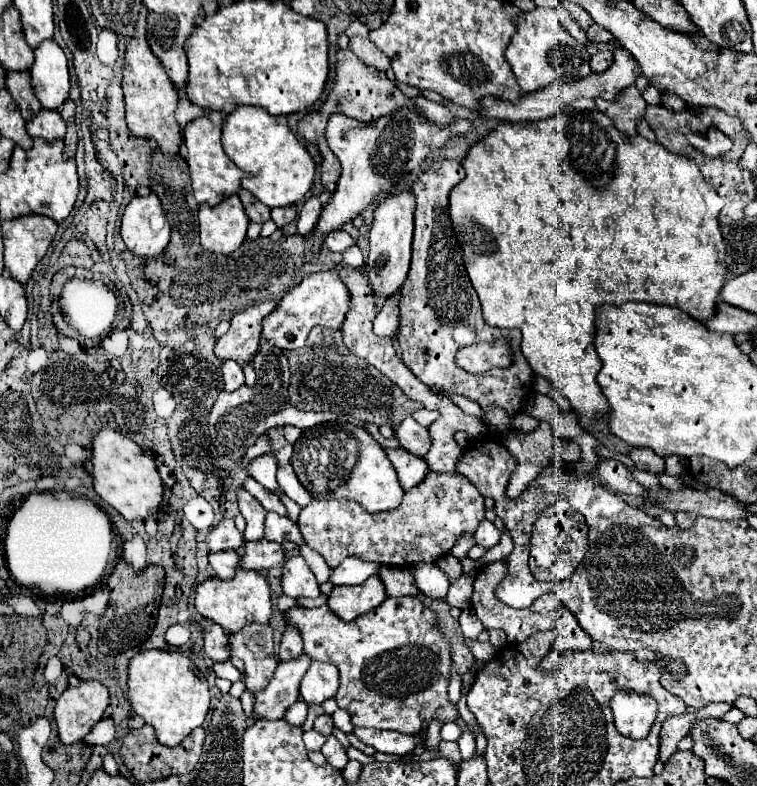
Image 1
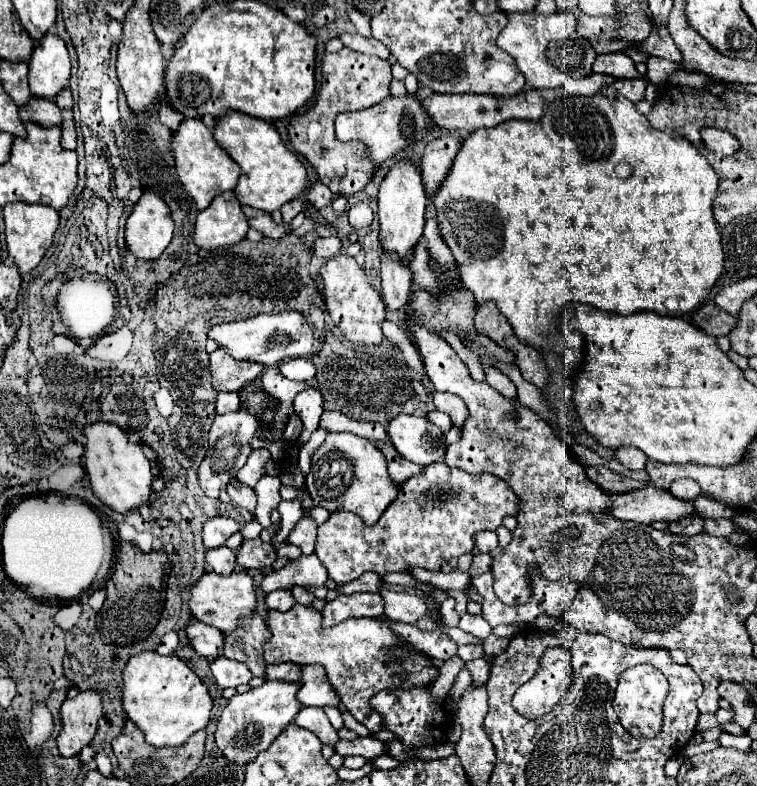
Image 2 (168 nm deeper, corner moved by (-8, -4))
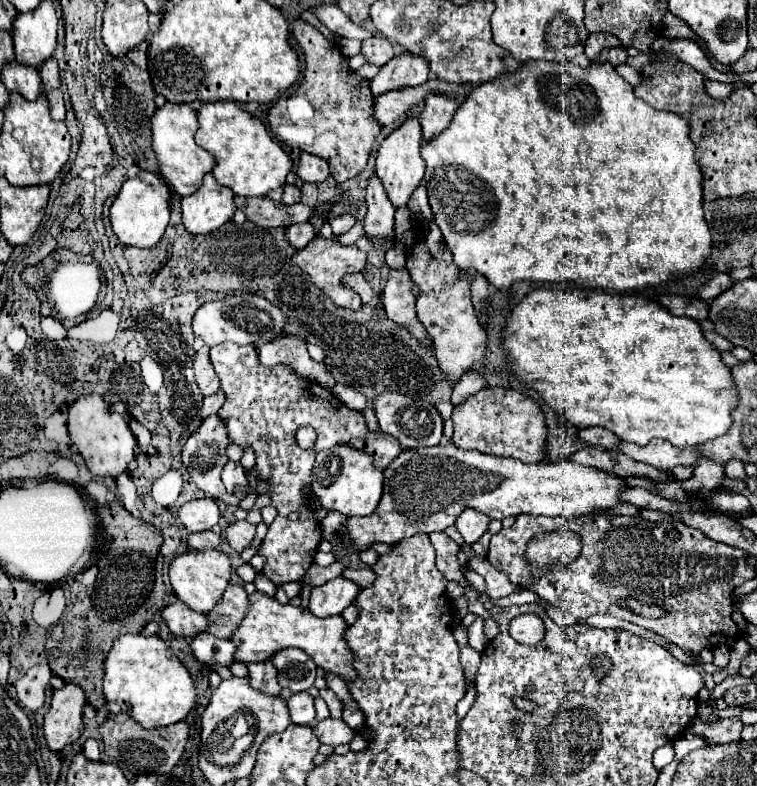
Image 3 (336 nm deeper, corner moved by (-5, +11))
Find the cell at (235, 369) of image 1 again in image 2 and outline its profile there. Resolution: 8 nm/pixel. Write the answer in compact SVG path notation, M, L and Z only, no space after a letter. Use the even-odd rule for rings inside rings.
M220 392L216 398L216 414L232 412L240 408L240 396L238 392Z

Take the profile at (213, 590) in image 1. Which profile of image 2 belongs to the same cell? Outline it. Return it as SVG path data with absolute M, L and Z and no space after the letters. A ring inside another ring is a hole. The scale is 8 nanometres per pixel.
M206 572L192 588L192 596L190 596L190 610L194 618L218 628L222 634L234 632L238 628L240 618L248 618L256 614L256 606L258 606L256 586L254 586L254 578L248 572L232 572L230 576Z

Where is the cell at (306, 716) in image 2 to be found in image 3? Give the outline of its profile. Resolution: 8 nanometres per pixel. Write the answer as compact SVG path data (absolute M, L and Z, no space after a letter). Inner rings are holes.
M293 693L287 699L291 723L295 725L313 725L315 721L315 707L313 707L313 697L309 693Z

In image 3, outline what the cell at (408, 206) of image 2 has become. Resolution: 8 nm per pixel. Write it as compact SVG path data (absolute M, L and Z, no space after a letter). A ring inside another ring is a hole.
M407 117L407 121L403 125L399 125L379 147L377 169L375 171L381 179L381 183L385 185L385 191L389 193L389 199L393 199L395 207L407 205L415 187L423 181L425 161L421 157L421 141L423 141L423 133L421 133L419 119L417 117Z

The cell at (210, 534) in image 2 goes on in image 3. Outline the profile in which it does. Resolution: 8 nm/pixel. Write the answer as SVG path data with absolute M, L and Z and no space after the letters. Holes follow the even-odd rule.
M205 497L205 499L195 499L189 501L185 505L179 507L177 511L177 519L181 523L181 527L185 527L187 531L195 533L195 531L207 531L213 525L217 525L221 513L219 507L213 499Z

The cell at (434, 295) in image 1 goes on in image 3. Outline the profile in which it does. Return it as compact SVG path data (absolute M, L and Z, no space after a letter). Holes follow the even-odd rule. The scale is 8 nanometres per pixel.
M429 93L425 97L425 109L419 117L423 127L423 139L431 141L437 133L447 129L457 107L459 107L459 101L455 97L447 93Z

